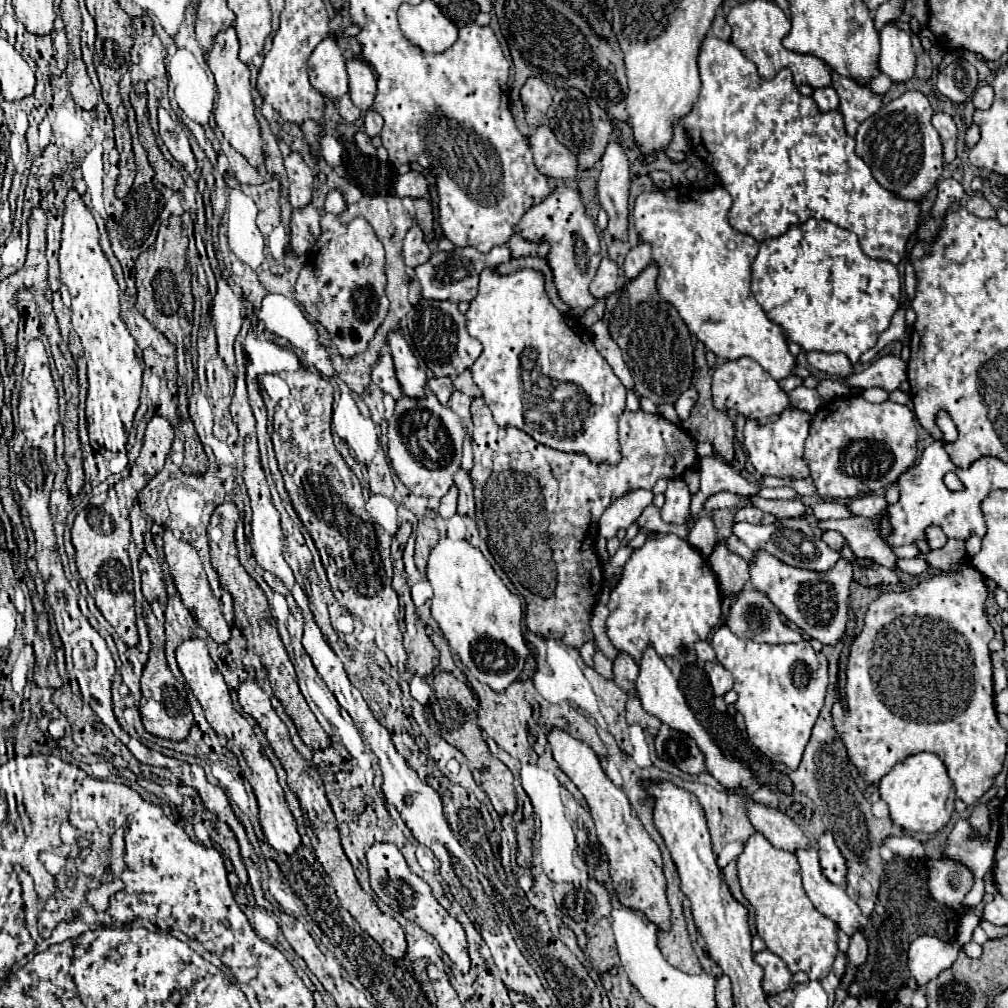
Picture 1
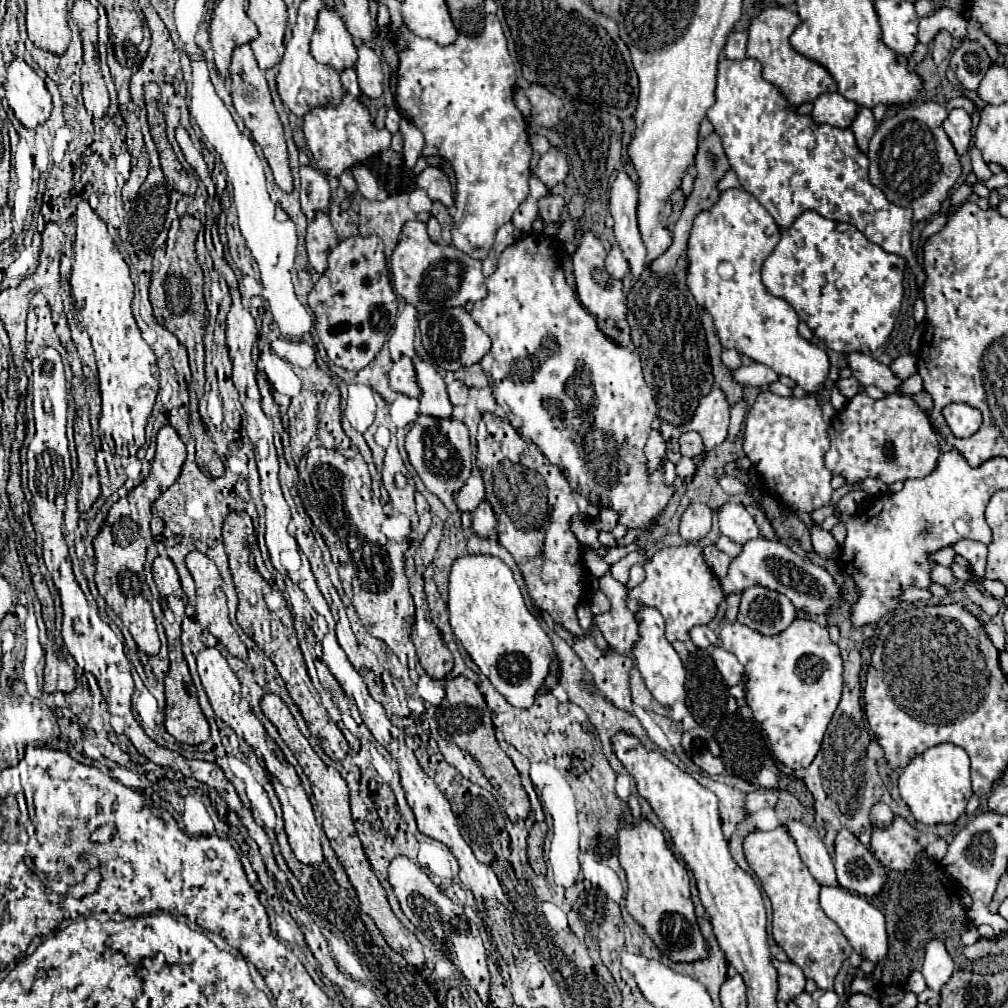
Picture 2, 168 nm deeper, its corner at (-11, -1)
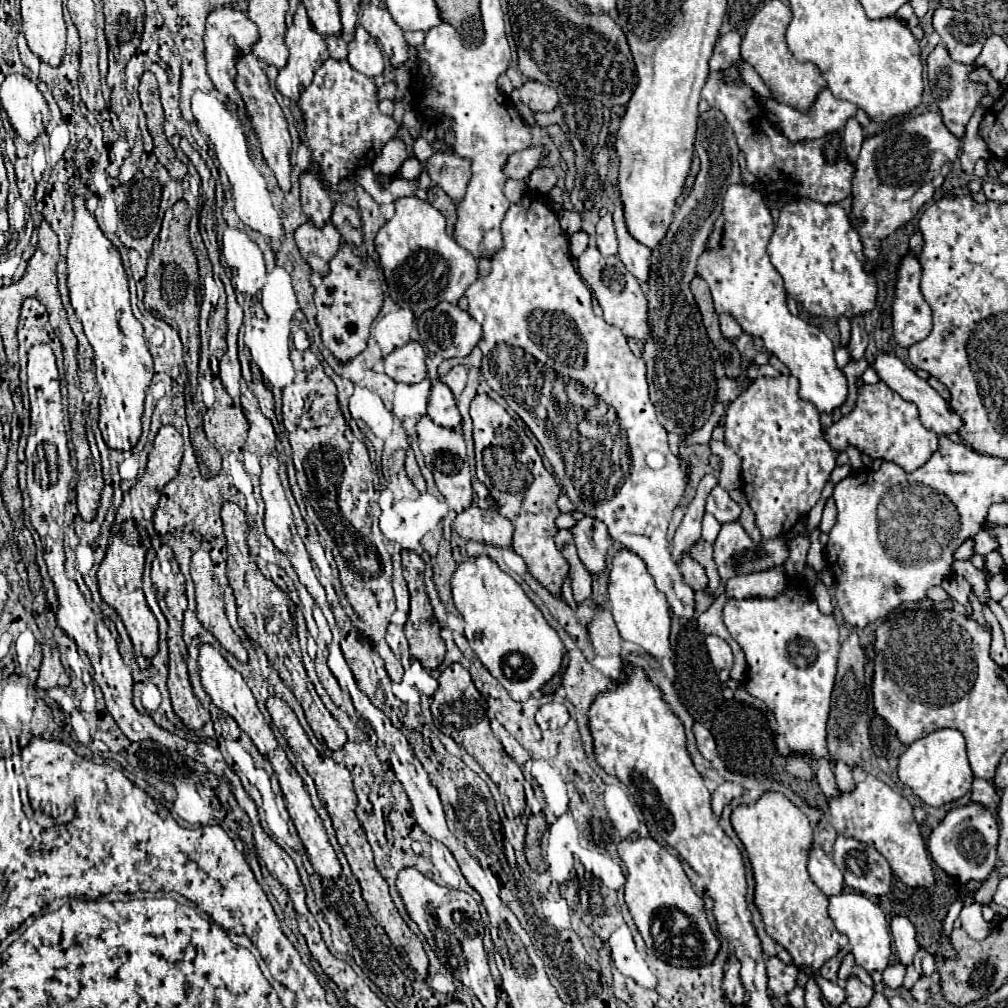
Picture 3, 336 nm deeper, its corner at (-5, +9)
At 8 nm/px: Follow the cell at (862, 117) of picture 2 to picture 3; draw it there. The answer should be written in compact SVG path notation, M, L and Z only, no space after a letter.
M851 118L847 122L847 128L841 134L841 138L843 138L843 148L845 148L847 160L855 162L859 158L859 150L861 150L861 144L863 144L863 130L861 130L861 126L855 118Z

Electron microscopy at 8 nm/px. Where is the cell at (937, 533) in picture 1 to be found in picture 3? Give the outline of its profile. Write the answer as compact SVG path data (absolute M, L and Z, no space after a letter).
M981 530L977 536L975 536L975 552L977 554L983 554L987 556L989 552L993 552L997 548L997 540L993 534L989 534L987 530Z

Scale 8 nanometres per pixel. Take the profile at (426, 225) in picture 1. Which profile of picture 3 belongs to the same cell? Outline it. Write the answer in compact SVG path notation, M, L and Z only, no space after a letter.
M431 186L427 200L431 202L431 206L435 206L437 210L441 210L445 214L445 218L447 218L447 234L453 234L455 220L457 220L457 204L439 186Z

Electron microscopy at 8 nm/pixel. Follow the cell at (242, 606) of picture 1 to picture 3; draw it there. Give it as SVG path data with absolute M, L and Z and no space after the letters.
M225 502L223 510L221 510L221 518L223 518L223 528L225 528L225 538L227 538L227 552L229 552L227 578L235 592L235 598L237 598L237 612L239 612L241 628L247 632L247 636L255 644L259 644L263 648L271 666L279 672L281 680L291 688L291 692L303 706L307 722L311 724L319 742L323 742L331 750L339 750L347 742L347 734L339 726L339 722L329 714L329 710L325 708L325 704L321 702L319 694L315 692L311 680L305 674L305 666L303 666L301 650L299 650L299 638L297 638L295 622L293 622L291 608L289 608L289 604L291 604L289 596L259 572L253 556L249 554L249 546L245 540L247 522L245 522L245 514L241 512L241 508L235 502Z

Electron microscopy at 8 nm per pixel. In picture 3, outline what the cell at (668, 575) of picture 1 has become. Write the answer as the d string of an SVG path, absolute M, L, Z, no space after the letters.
M683 556L683 560L679 562L679 570L685 576L685 582L693 588L693 590L705 590L707 586L707 576L705 570L691 558L691 556Z

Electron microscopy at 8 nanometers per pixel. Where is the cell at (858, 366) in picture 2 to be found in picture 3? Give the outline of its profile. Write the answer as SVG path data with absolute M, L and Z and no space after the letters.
M881 354L881 356L877 356L873 368L877 370L879 378L881 378L887 386L891 386L895 392L899 392L903 398L907 398L909 402L913 402L913 404L919 408L919 418L921 418L921 422L923 422L923 426L925 426L927 430L931 430L931 432L935 432L935 434L939 434L939 436L941 436L941 434L947 434L947 436L949 436L949 434L957 434L957 432L959 432L959 428L963 426L961 416L959 416L955 410L951 410L949 402L947 402L937 390L933 390L927 380L921 380L921 378L919 378L911 368L907 368L897 356L893 356L893 354Z

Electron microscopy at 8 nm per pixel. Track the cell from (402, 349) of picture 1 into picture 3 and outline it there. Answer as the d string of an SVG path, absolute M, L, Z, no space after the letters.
M435 382L427 402L427 416L443 428L459 430L461 428L461 414L455 406L455 398L451 390L443 382Z

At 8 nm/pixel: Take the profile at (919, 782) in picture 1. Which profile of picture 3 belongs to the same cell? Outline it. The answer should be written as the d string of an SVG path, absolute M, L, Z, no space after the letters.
M945 728L945 730L935 730L925 738L909 744L909 748L899 758L899 778L925 804L935 808L967 794L971 790L973 772L967 760L967 746L963 734L959 730Z

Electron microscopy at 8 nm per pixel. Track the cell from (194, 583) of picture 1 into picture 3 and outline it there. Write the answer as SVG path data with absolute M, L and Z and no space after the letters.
M197 550L191 558L191 578L197 592L197 618L219 640L219 644L231 652L241 664L247 664L247 650L239 636L233 632L225 616L223 592L213 572L213 562L205 550Z

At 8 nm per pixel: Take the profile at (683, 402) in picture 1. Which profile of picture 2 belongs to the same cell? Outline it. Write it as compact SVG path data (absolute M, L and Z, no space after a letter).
M713 388L707 396L703 396L695 408L695 414L689 422L677 426L679 434L685 432L697 432L703 438L703 454L695 456L693 462L697 468L701 468L705 456L715 450L719 444L723 444L727 436L727 424L729 424L729 404L723 396L723 392Z

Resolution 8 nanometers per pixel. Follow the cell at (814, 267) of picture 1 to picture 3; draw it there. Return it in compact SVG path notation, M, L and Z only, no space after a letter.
M803 198L789 206L785 206L779 214L779 222L775 226L775 232L771 236L771 242L767 246L767 252L771 256L773 266L783 276L787 292L805 306L807 312L815 316L825 316L831 320L837 320L839 316L853 318L855 314L867 314L875 306L877 296L877 276L867 274L863 270L863 244L857 234L857 230L851 226L849 216L839 204L819 204L815 200Z

